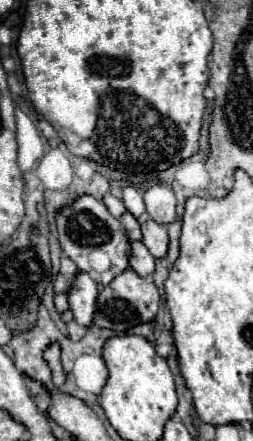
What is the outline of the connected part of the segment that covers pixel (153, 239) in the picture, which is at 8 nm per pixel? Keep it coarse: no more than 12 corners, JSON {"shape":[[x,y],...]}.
{"shape":[[149,220],[141,226],[143,244],[155,258],[169,250],[167,228]]}

